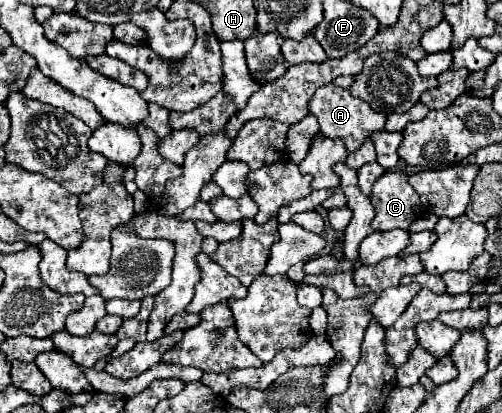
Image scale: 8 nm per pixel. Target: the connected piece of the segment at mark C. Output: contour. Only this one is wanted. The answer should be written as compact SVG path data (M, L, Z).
M385 172L377 178L371 192L371 204L375 208L371 226L377 232L395 228L409 230L409 224L423 214L421 204L417 202L417 192L401 172Z

